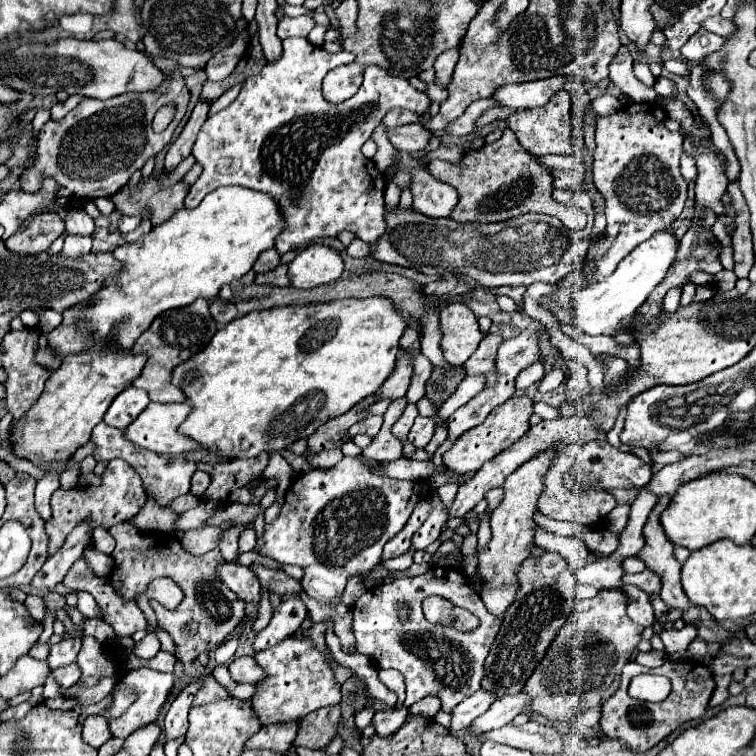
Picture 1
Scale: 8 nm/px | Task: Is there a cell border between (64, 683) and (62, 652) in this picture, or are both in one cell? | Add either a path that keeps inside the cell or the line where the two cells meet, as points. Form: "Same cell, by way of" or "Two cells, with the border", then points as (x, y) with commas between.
Two cells, with the border (50, 670), (58, 669), (59, 667), (66, 667), (67, 665), (71, 665), (71, 663), (76, 662)

